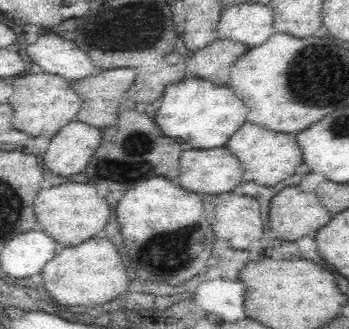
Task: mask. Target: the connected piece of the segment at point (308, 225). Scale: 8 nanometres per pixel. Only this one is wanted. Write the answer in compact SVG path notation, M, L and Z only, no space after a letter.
M289 185L271 199L267 223L282 240L293 243L299 237L317 233L315 229L327 225L329 219L331 213L315 192Z

